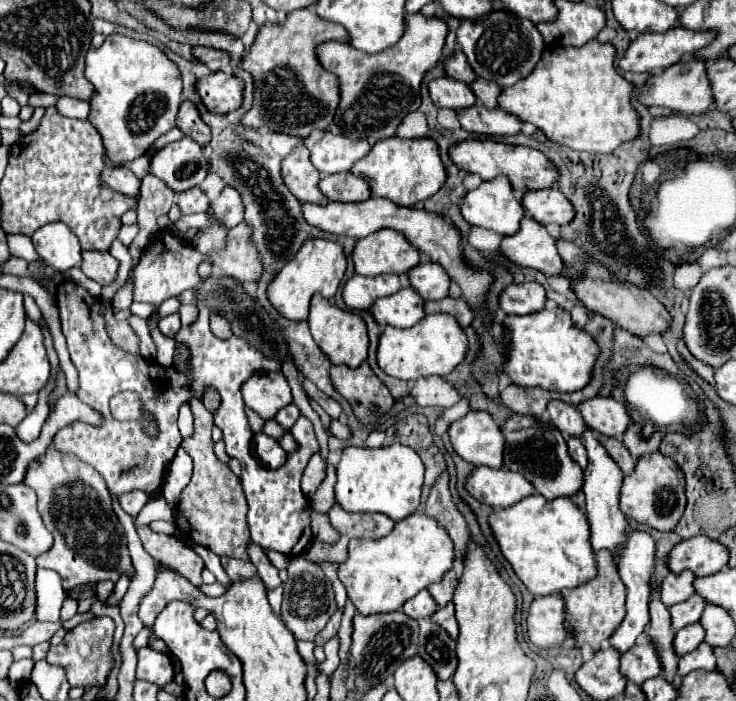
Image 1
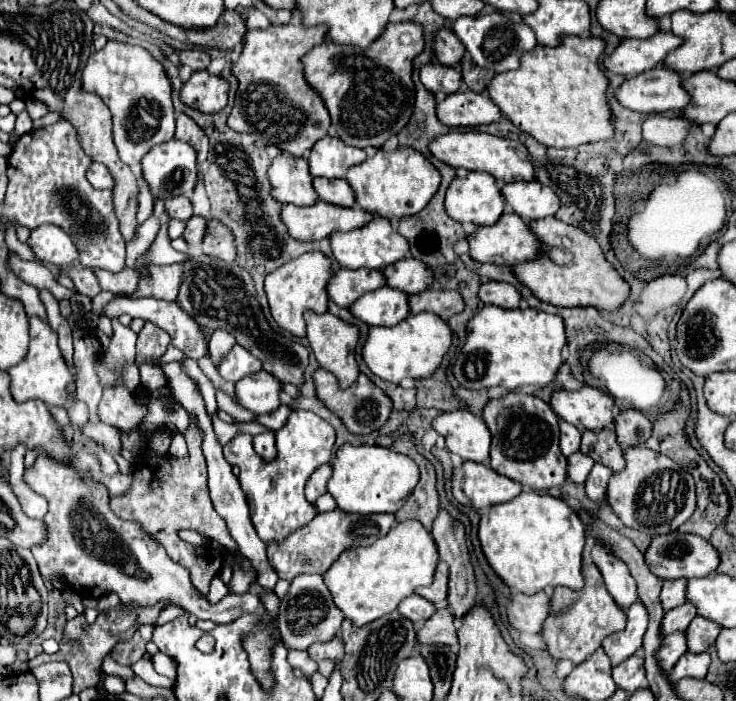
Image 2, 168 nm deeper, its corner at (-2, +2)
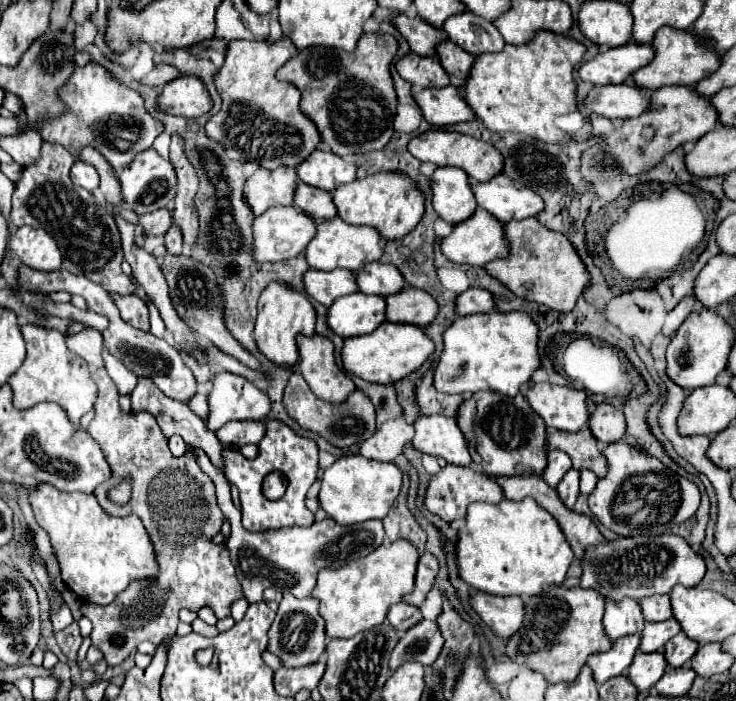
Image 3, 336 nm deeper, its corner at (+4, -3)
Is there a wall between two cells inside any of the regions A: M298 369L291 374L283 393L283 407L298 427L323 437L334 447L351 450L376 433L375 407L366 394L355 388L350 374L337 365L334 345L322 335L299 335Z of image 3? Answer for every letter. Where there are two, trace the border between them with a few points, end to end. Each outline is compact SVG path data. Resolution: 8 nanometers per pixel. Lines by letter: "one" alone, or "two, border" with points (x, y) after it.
A: two, border (298, 369), (310, 390), (323, 400), (343, 402), (356, 389)

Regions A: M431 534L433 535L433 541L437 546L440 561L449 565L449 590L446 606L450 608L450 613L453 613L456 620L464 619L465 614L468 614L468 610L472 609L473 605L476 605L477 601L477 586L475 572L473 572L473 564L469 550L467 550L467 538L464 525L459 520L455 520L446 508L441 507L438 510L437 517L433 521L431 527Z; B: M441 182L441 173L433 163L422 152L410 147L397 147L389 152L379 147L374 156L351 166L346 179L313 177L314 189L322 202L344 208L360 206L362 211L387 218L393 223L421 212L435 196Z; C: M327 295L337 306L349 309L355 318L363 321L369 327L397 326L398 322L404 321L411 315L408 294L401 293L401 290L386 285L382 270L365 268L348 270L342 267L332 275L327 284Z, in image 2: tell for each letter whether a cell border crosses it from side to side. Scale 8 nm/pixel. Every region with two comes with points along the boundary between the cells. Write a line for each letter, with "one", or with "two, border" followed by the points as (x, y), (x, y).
A: one
B: two, border (345, 180), (352, 187), (356, 204)
C: two, border (385, 285), (363, 293), (349, 309)

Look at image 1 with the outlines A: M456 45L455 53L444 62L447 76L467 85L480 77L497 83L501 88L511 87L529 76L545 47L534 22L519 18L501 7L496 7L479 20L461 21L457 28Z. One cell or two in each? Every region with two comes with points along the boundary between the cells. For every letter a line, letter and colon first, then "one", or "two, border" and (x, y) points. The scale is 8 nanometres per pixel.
A: two, border (457, 48), (464, 54), (470, 68), (478, 76)

